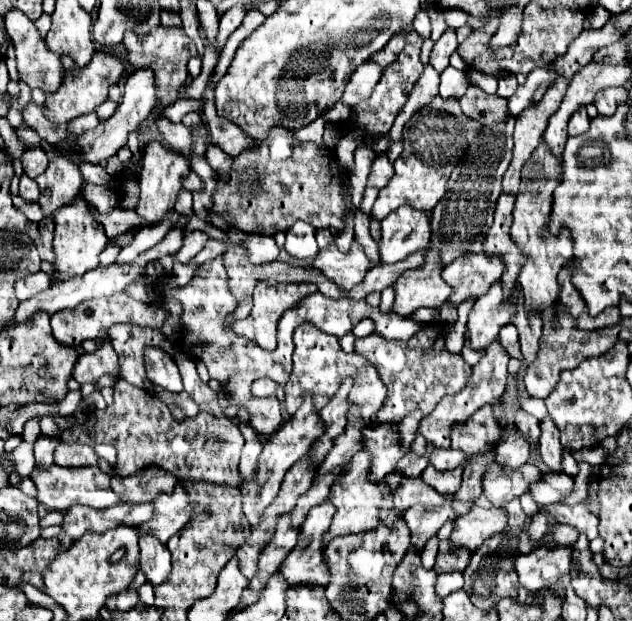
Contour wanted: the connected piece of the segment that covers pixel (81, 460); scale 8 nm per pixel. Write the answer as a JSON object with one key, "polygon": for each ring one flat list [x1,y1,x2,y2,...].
{"polygon":[[59,444,55,448,55,464,69,468,93,466,93,450,87,444]]}

